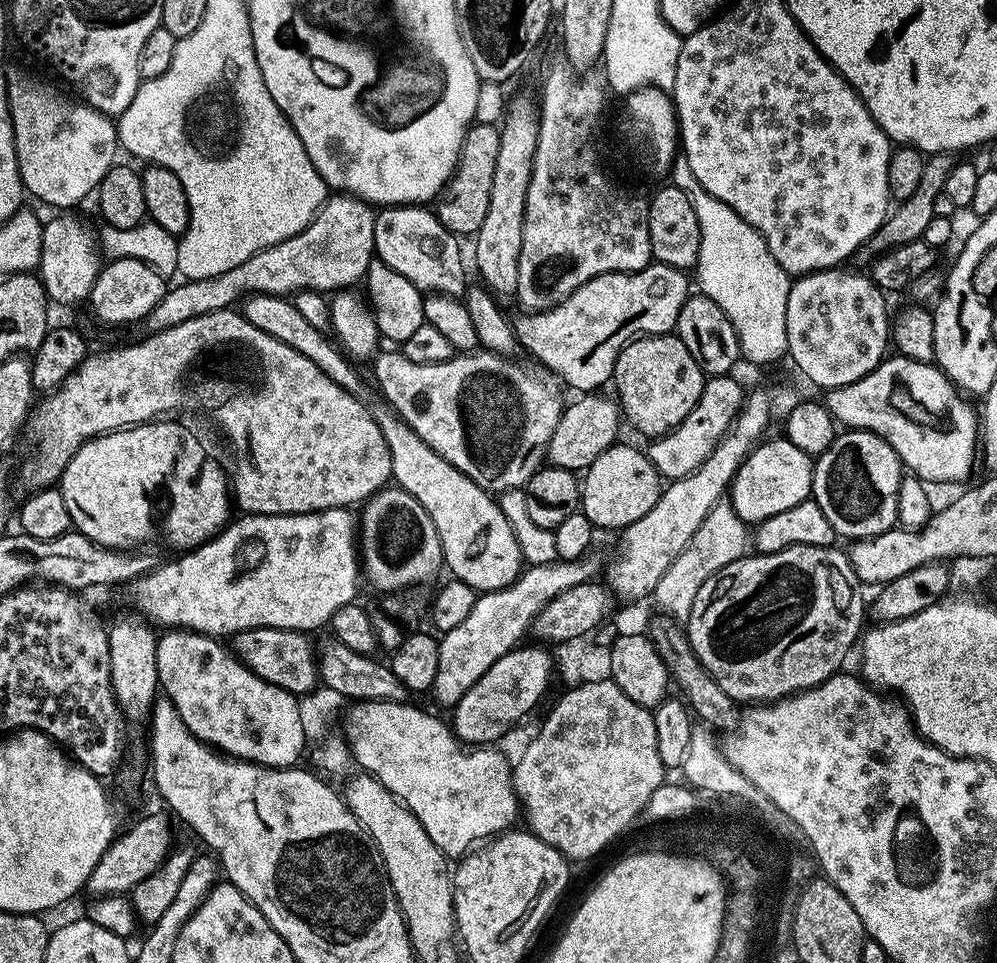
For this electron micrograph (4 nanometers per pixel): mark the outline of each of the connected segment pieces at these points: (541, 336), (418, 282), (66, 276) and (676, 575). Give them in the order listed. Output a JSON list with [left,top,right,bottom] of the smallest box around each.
[[514,262,690,394],[375,204,464,297],[38,214,102,306],[653,498,750,623]]

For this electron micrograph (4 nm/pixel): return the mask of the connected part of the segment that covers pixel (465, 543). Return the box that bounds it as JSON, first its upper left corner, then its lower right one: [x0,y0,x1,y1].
[240,294,524,592]

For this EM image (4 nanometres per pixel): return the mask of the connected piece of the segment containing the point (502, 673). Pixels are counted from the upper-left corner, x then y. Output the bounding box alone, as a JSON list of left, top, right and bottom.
[450,645,554,746]

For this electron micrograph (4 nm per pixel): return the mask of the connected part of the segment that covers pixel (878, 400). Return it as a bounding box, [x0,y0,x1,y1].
[827,354,977,484]

